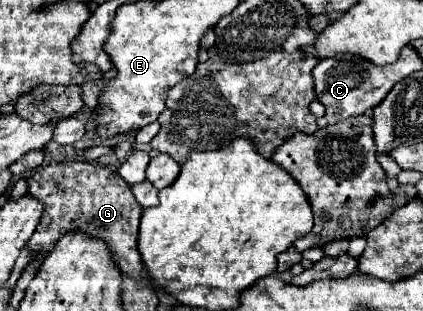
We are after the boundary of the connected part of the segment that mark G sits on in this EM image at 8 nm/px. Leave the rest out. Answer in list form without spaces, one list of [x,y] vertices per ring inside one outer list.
[[[52,163],[46,167],[36,169],[28,179],[28,195],[40,199],[44,203],[44,211],[34,235],[28,239],[26,247],[34,253],[30,263],[36,255],[46,257],[56,241],[72,231],[80,231],[94,239],[104,239],[108,249],[112,251],[114,263],[118,263],[120,273],[128,275],[130,279],[140,279],[144,273],[140,253],[136,251],[138,243],[138,223],[142,215],[140,203],[136,203],[130,185],[114,173],[110,167],[104,165],[90,165],[90,163]]]

